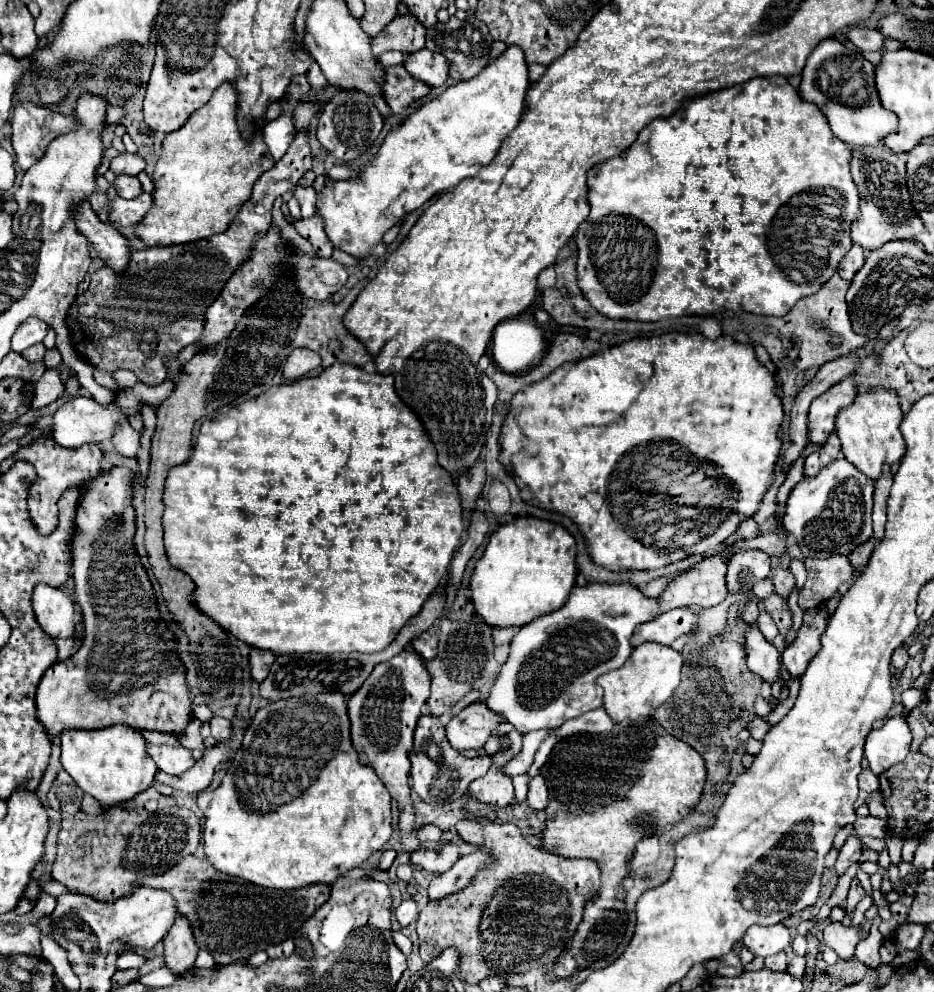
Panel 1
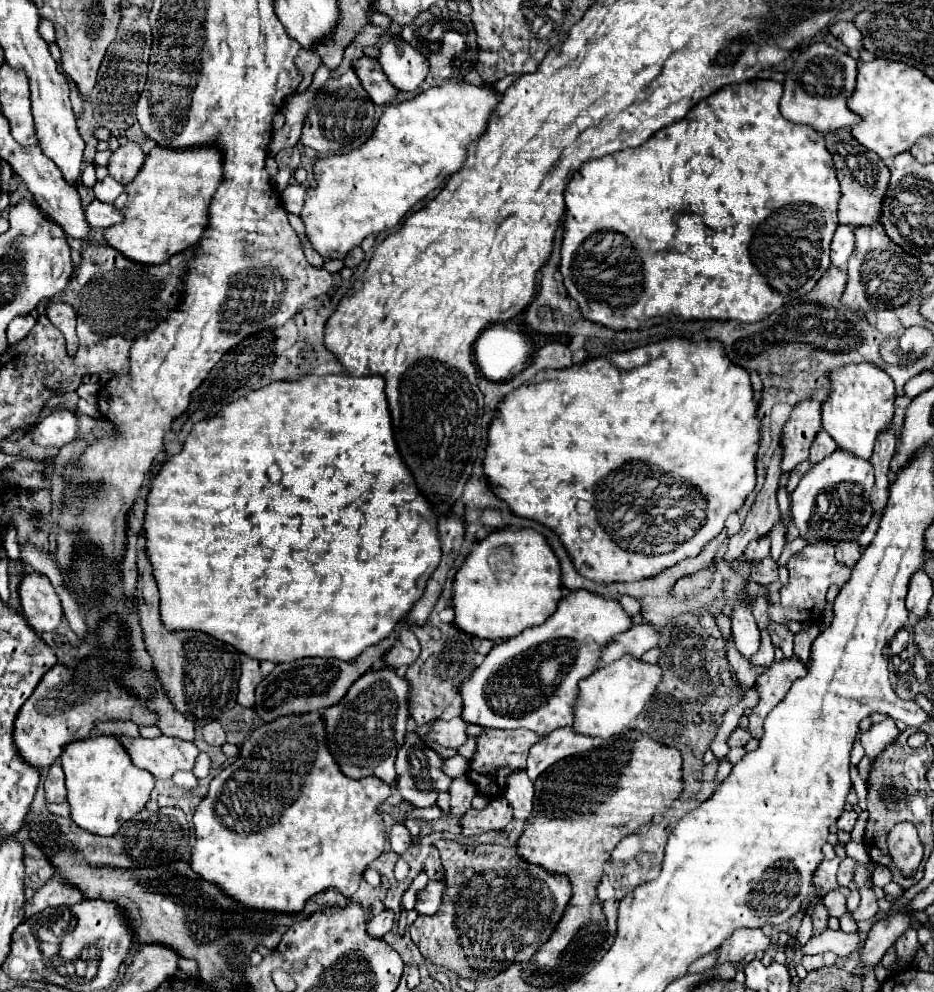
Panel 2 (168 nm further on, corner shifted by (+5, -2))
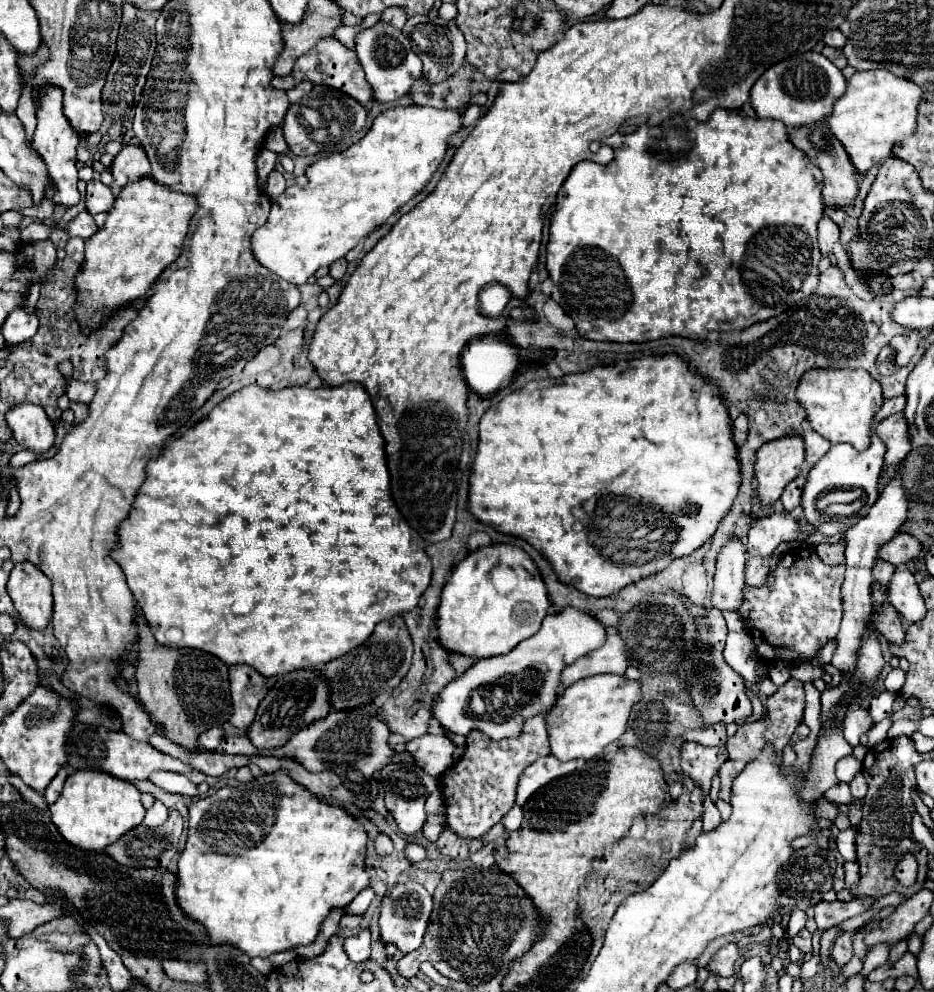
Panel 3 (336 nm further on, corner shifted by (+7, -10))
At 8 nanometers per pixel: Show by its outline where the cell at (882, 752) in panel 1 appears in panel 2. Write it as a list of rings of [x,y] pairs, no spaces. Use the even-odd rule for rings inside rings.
[[[887,717],[881,723],[875,723],[867,733],[861,733],[861,743],[865,747],[865,755],[873,761],[897,737],[899,737],[899,729],[895,727],[895,721],[891,717]]]

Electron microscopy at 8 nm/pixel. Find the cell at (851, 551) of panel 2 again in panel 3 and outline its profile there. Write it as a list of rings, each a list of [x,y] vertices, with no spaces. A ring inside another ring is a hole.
[[[819,543],[815,551],[825,565],[835,567],[845,563],[845,543]]]

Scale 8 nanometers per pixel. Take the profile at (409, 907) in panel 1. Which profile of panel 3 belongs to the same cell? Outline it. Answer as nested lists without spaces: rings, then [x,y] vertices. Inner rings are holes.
[[[361,929],[359,933],[345,939],[345,951],[355,963],[363,963],[371,957],[371,929]]]

